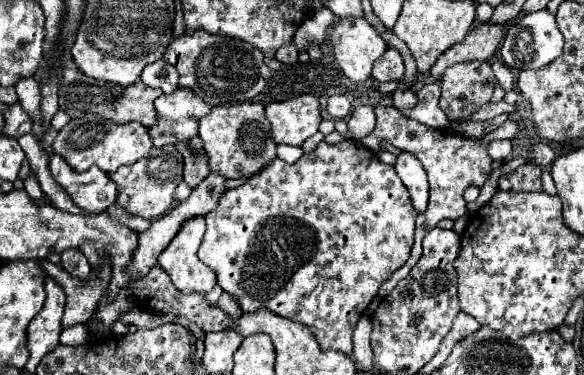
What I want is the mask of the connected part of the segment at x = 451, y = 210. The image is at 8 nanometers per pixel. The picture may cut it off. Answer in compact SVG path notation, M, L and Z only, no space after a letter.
M377 106L375 108L375 116L377 116L377 126L375 126L375 130L369 136L365 136L361 140L361 144L367 146L367 148L371 148L373 152L379 152L381 150L381 142L387 140L397 150L413 154L423 164L423 168L427 172L427 178L429 178L429 206L427 206L427 212L423 212L423 214L417 216L411 256L403 264L403 268L399 268L397 272L393 272L391 278L387 280L387 284L379 288L377 296L385 298L395 288L395 284L401 278L405 278L409 274L409 270L417 264L417 260L419 260L419 256L422 254L422 241L425 234L431 228L435 228L437 222L441 222L443 218L457 220L457 218L461 218L461 216L467 214L463 196L465 188L469 188L469 186L481 188L487 182L487 178L491 174L491 162L493 162L493 158L487 154L487 144L483 144L479 138L471 138L471 136L465 136L465 134L447 132L447 130L427 128L427 126L415 122L415 120L405 118L403 114L399 114L391 106Z

